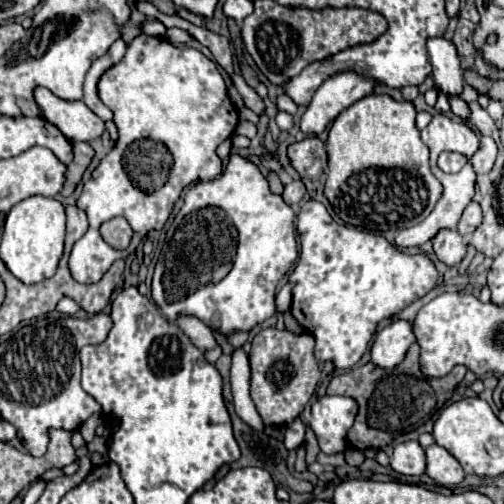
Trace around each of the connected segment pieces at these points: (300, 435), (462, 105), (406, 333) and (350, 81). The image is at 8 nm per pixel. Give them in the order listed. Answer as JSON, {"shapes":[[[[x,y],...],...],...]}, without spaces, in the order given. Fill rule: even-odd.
{"shapes":[[[[300,417],[298,419],[294,419],[288,427],[286,427],[286,439],[284,439],[284,445],[288,447],[288,449],[296,449],[302,441],[304,441],[304,423],[300,421]]],[[[450,97],[450,109],[452,109],[452,113],[454,115],[458,115],[458,117],[462,117],[464,121],[470,117],[470,109],[468,109],[468,105],[466,105],[466,101],[464,99],[458,99],[458,97]]],[[[394,321],[376,333],[376,339],[370,349],[370,363],[392,369],[404,357],[408,347],[414,343],[414,333],[408,321]]],[[[340,73],[338,77],[330,77],[320,85],[306,113],[302,115],[300,129],[304,135],[320,135],[330,121],[336,119],[344,109],[352,103],[370,95],[374,89],[372,81],[358,77],[356,73]]]]}

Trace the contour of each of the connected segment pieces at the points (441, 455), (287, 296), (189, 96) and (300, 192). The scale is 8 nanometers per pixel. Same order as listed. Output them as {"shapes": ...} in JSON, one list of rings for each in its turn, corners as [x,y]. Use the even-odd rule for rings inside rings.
{"shapes":[[[[430,445],[426,449],[426,475],[430,479],[434,479],[438,485],[444,487],[454,487],[458,483],[462,483],[464,479],[464,469],[460,467],[460,463],[440,445]]],[[[286,283],[280,293],[276,295],[276,307],[280,313],[286,313],[290,309],[290,301],[292,301],[292,293],[290,293],[290,283]]],[[[136,37],[128,45],[124,59],[102,75],[102,81],[98,83],[98,95],[102,97],[102,103],[114,113],[118,141],[114,149],[92,171],[92,177],[88,183],[84,183],[84,191],[76,203],[78,209],[88,215],[90,223],[84,237],[76,241],[70,253],[70,273],[78,283],[100,281],[116,259],[126,259],[132,251],[136,251],[136,247],[146,239],[150,231],[162,229],[184,187],[218,177],[222,173],[222,159],[218,159],[216,147],[230,133],[234,133],[238,125],[238,111],[234,109],[234,103],[228,97],[228,89],[218,71],[218,65],[206,55],[202,55],[198,49],[174,47],[164,37]],[[114,217],[126,217],[134,231],[130,245],[122,251],[110,247],[98,231],[104,221],[110,221]]],[[[296,179],[296,181],[292,181],[292,183],[288,183],[288,185],[284,187],[282,199],[284,199],[288,205],[294,205],[294,203],[298,203],[298,201],[304,197],[304,193],[306,193],[304,183],[302,183],[300,179]]]]}

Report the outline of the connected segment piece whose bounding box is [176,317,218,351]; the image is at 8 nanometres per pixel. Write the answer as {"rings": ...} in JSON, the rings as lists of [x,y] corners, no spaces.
{"rings":[[[180,317],[176,323],[178,323],[178,327],[192,339],[192,343],[194,343],[198,349],[208,351],[208,349],[218,347],[218,343],[216,343],[216,339],[214,339],[210,327],[204,325],[200,319],[196,319],[196,317]]]}

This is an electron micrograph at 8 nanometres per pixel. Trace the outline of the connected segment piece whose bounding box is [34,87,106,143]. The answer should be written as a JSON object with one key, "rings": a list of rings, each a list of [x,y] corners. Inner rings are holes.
{"rings":[[[46,87],[34,89],[40,115],[56,125],[68,141],[94,141],[104,133],[104,121],[94,115],[82,101],[64,101]]]}

